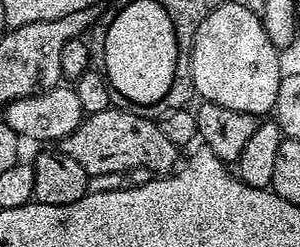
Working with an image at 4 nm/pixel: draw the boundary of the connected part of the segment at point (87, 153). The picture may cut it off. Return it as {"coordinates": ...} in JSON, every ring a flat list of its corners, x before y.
{"coordinates":[[110,106,107,110,90,112,67,138,59,142,59,151,68,154,74,162,79,162,91,178,113,176,116,172,129,173,135,166,143,166,154,174,168,174,178,167,179,149,163,135,156,119,148,120,140,116,140,111,128,107]]}

